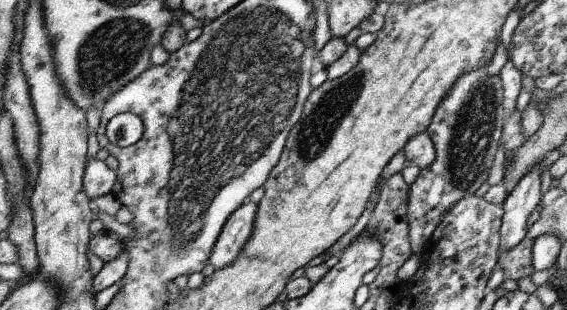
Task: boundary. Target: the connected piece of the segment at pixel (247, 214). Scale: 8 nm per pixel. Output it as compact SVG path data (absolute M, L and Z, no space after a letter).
M250 201L236 209L223 225L217 243L213 245L209 262L216 270L231 265L253 233L257 203Z

